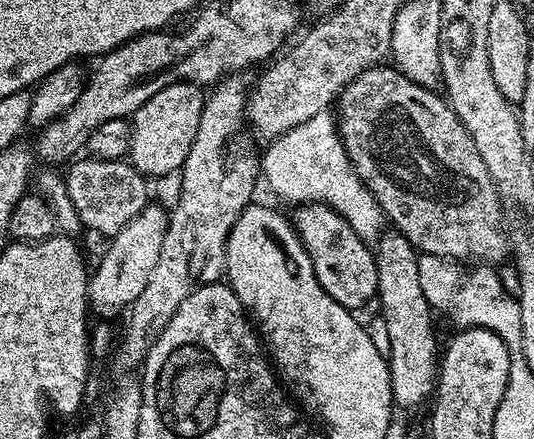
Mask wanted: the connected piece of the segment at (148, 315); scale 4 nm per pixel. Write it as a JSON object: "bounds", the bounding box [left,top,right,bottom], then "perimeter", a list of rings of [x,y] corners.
{"bounds":[116,74,260,369],"perimeter":[[[227,74],[209,89],[205,97],[196,142],[182,163],[182,189],[174,209],[169,209],[169,224],[156,268],[144,292],[129,306],[130,321],[116,348],[122,368],[137,369],[143,363],[156,338],[168,326],[172,314],[199,284],[216,284],[223,279],[226,266],[226,242],[232,226],[251,203],[254,179],[260,176],[260,156],[254,153],[255,141],[247,131],[246,102],[248,80],[242,74]]]}

